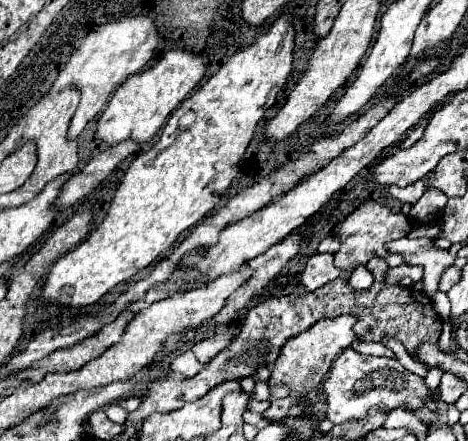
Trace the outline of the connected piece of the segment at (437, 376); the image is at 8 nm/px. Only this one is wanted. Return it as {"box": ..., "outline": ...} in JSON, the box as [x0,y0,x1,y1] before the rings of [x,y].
{"box":[425,368,444,394],"outline":[[[440,368],[429,369],[425,380],[426,385],[432,394],[436,393],[437,387],[443,374],[444,371],[442,371]]]}

